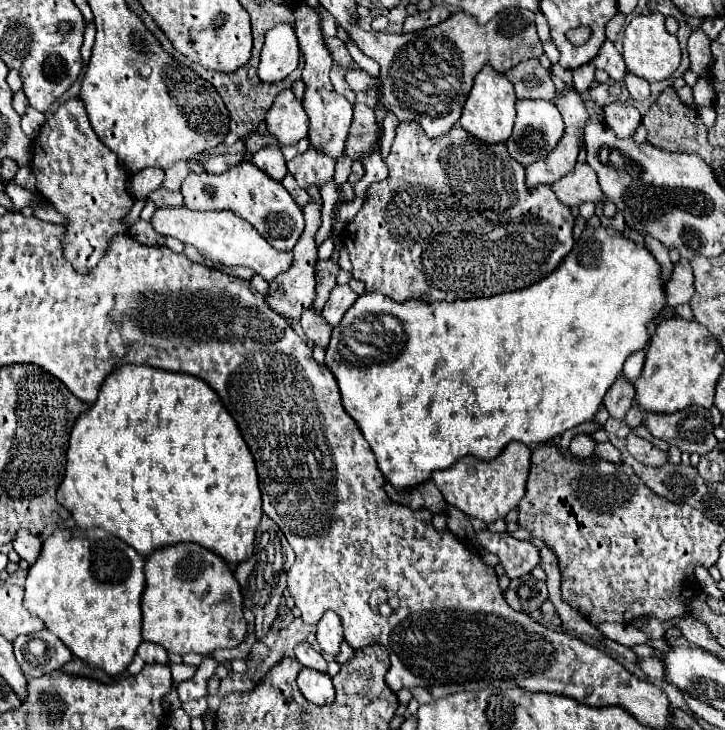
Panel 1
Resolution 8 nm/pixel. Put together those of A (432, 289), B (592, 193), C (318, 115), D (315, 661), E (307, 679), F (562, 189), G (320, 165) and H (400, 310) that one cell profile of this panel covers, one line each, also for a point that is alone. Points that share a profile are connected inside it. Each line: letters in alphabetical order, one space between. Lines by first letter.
A
B F
C
D
E
G
H

